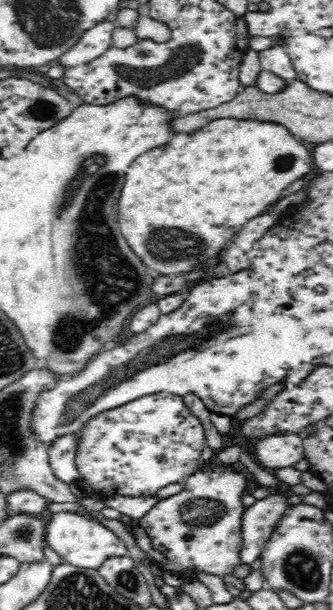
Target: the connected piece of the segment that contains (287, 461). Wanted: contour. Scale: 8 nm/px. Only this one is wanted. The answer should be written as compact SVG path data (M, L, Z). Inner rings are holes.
M283 434L257 441L252 455L256 463L267 469L287 469L305 458L303 439Z

